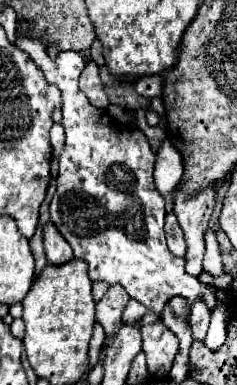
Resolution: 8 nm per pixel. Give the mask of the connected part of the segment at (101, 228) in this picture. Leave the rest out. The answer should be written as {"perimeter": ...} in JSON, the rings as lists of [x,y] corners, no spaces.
{"perimeter":[[[20,22],[20,34],[16,36],[16,44],[20,50],[28,52],[28,56],[40,66],[44,78],[48,84],[54,84],[62,92],[62,126],[66,130],[66,142],[64,150],[60,152],[60,174],[56,178],[56,192],[50,204],[50,216],[52,224],[56,224],[58,232],[66,238],[66,242],[74,250],[74,258],[80,258],[88,264],[88,276],[92,282],[104,280],[108,284],[122,284],[130,298],[144,304],[148,310],[156,310],[162,314],[162,308],[168,298],[182,296],[188,306],[192,302],[202,300],[210,314],[218,308],[218,298],[214,290],[198,282],[198,278],[184,272],[184,258],[172,256],[172,252],[166,246],[164,238],[164,198],[154,186],[154,158],[156,154],[150,150],[148,138],[144,132],[136,126],[124,126],[120,122],[114,122],[106,112],[100,114],[98,108],[94,108],[88,98],[78,88],[78,78],[86,66],[84,58],[78,52],[62,52],[56,60],[50,60],[46,54],[46,48],[40,40],[28,36],[28,26]]]}

